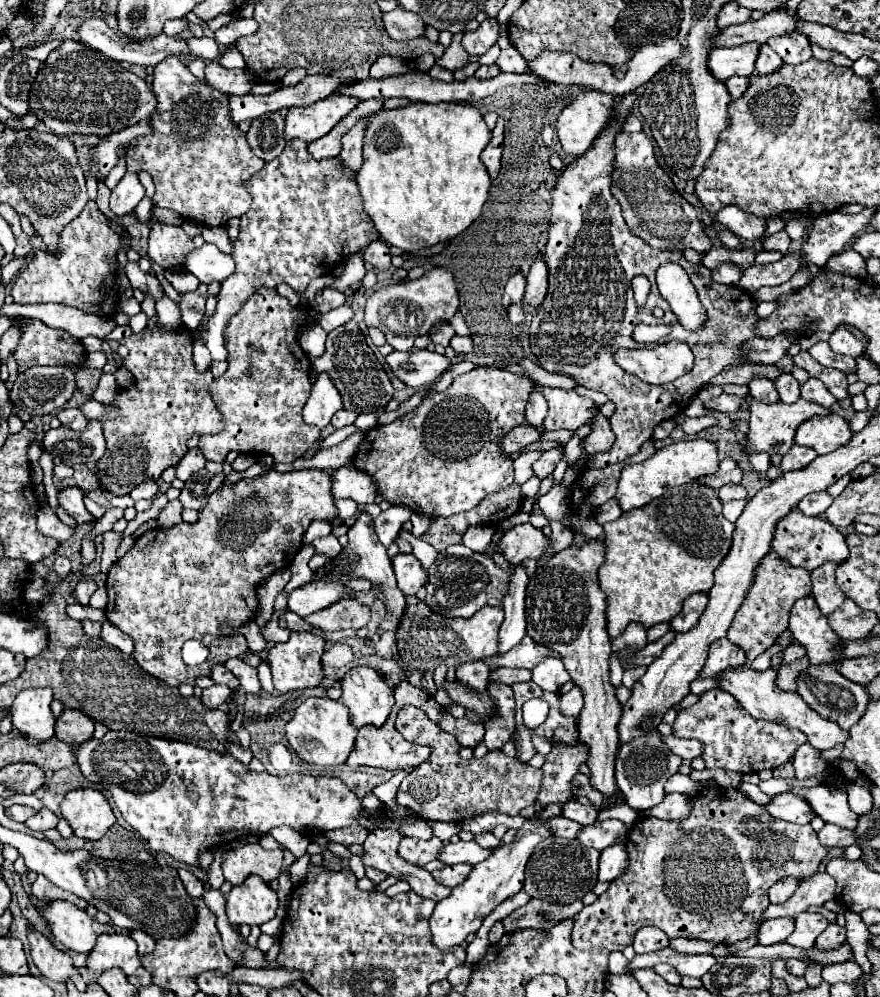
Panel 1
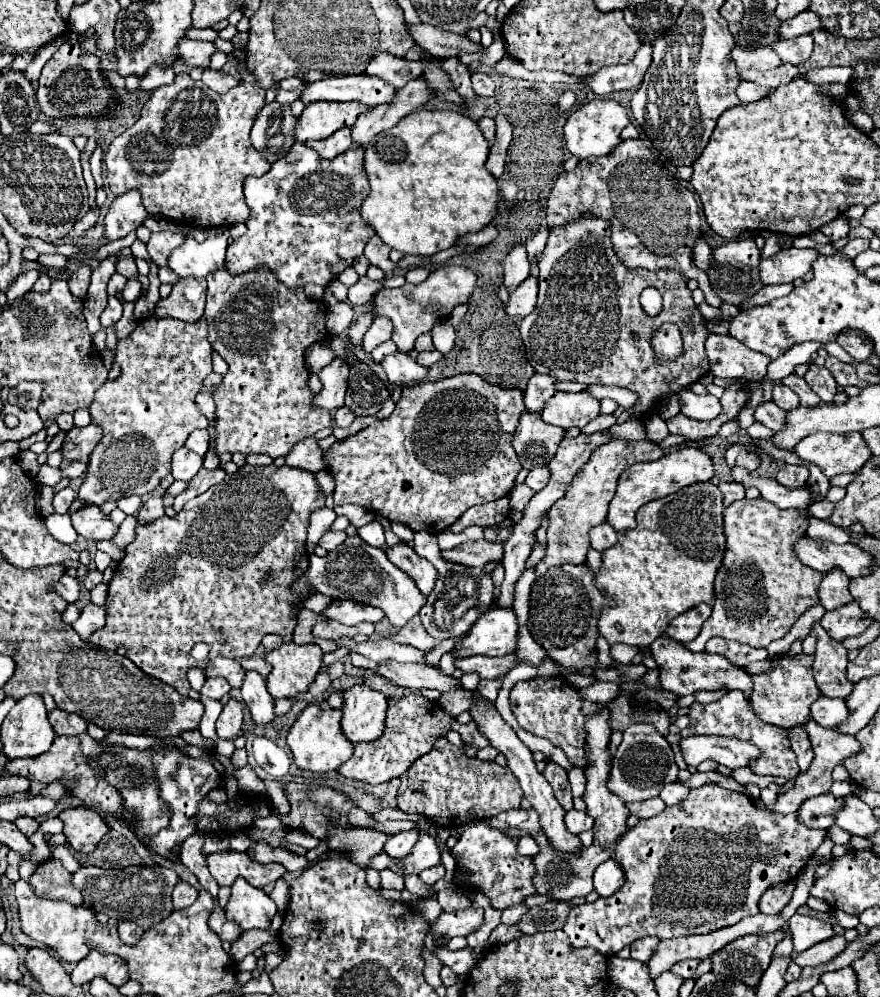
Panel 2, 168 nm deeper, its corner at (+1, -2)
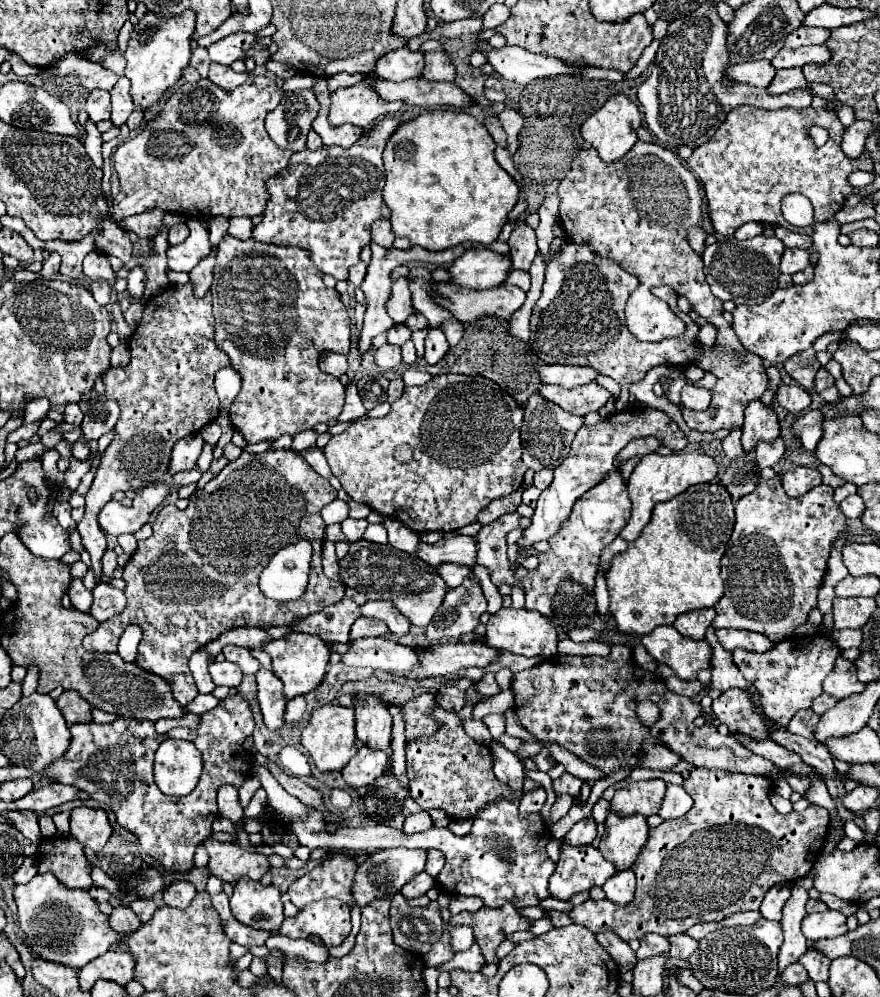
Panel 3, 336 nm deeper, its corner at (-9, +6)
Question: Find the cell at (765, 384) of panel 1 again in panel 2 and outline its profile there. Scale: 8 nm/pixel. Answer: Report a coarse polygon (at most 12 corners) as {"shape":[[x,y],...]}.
{"shape":[[773,401],[755,409],[755,419],[777,431],[785,427],[785,411]]}

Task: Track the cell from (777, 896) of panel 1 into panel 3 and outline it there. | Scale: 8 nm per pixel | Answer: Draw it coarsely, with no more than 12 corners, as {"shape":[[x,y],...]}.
{"shape":[[789,883],[767,891],[759,911],[765,919],[779,921],[791,897]]}

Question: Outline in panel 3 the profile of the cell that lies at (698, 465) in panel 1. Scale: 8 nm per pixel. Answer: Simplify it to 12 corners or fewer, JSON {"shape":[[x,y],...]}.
{"shape":[[701,451],[649,453],[627,489],[633,513],[621,531],[639,537],[659,501],[717,477]]}

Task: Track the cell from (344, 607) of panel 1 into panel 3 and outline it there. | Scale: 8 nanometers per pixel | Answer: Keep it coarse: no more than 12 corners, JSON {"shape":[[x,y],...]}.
{"shape":[[359,617],[351,625],[351,639],[381,637],[387,625]]}

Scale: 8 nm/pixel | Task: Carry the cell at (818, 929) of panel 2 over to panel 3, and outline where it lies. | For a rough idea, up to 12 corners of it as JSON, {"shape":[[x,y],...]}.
{"shape":[[839,911],[809,913],[803,935],[809,943],[847,933]]}

